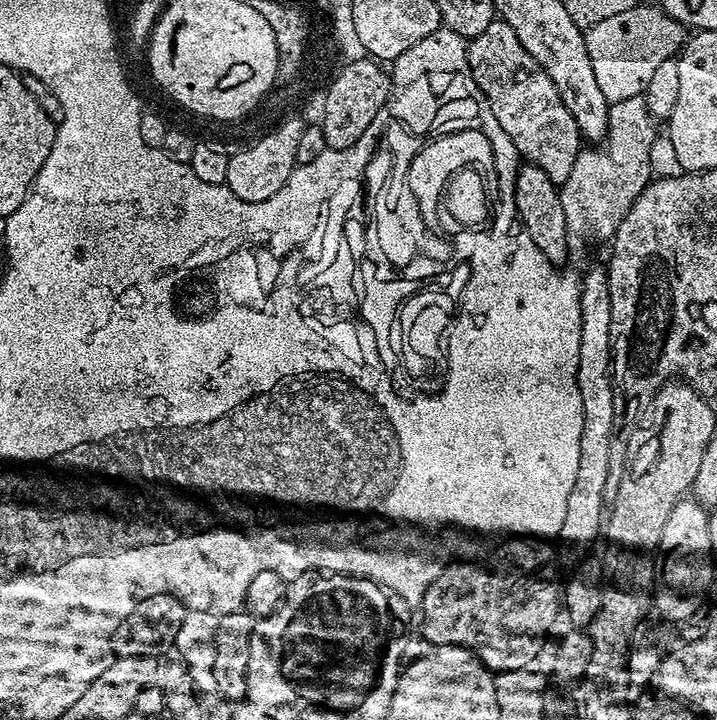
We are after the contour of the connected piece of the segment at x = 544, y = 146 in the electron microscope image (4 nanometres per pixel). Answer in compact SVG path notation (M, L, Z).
M499 18L486 26L482 34L471 37L466 47L474 82L478 82L490 102L498 126L510 134L510 142L514 142L516 151L527 163L539 166L550 177L550 182L558 186L564 184L566 178L570 178L570 170L574 170L574 162L578 162L582 137L574 114L566 110L566 102L562 102L562 94L558 94L558 86L550 82L550 74L534 62L526 46L518 42L518 34Z

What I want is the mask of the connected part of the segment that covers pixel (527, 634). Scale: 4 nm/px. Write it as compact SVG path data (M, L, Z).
M508 538L481 564L453 562L430 582L420 612L419 635L432 646L464 648L474 653L489 672L517 670L531 665L544 644L544 635L556 624L556 615L562 612L562 580L556 577L556 556L551 543L540 538Z

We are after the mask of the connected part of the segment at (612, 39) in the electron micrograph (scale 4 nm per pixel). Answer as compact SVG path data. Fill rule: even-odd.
M637 4L625 13L606 18L588 28L584 45L590 55L594 78L609 103L643 95L651 76L663 62L673 59L686 42L685 25L665 14L659 5Z

